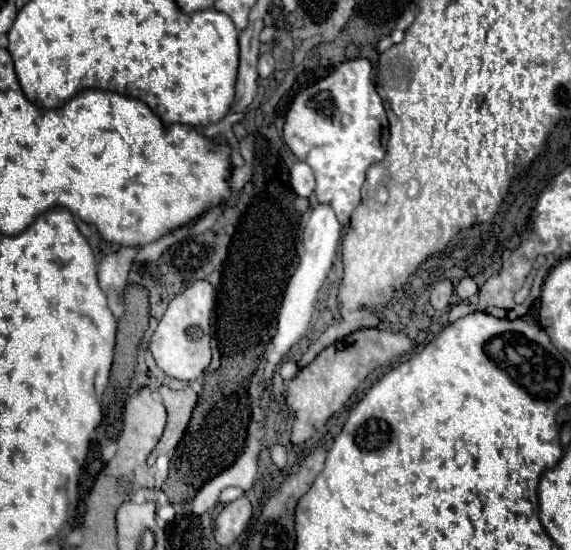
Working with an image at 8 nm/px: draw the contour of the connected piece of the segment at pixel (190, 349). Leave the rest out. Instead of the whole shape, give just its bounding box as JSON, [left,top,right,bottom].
[149,280,216,382]

